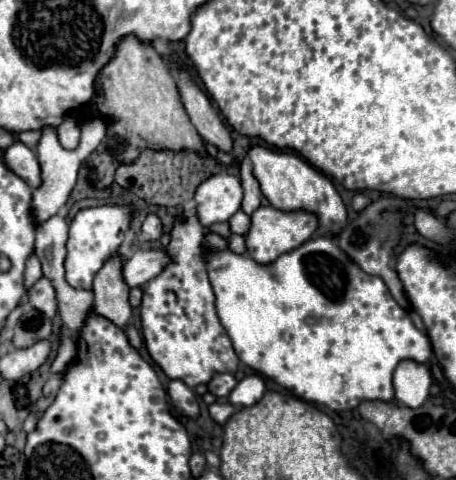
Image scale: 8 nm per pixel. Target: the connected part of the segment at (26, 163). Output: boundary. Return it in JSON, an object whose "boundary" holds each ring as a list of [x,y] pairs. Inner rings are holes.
{"boundary":[[[13,143],[3,151],[3,163],[19,175],[29,187],[41,185],[41,169],[37,165],[37,159],[31,149],[27,149],[23,143]]]}

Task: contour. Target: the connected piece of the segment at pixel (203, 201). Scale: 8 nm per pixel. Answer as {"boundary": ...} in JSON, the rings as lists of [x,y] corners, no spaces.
{"boundary":[[[219,173],[203,181],[195,191],[197,219],[203,227],[229,221],[241,209],[241,181],[229,173]]]}

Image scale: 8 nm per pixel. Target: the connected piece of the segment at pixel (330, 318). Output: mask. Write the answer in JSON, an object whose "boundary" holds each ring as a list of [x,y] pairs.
{"boundary":[[[313,237],[313,239],[305,241],[301,247],[281,255],[271,265],[259,265],[251,257],[237,255],[237,253],[229,251],[229,249],[225,249],[225,251],[207,251],[205,249],[203,259],[205,259],[207,273],[209,273],[209,279],[211,279],[211,285],[213,285],[217,315],[219,315],[221,325],[229,333],[229,339],[233,341],[233,349],[235,349],[239,361],[243,361],[253,371],[277,381],[281,387],[285,387],[287,391],[291,391],[299,399],[325,405],[329,409],[333,409],[333,411],[355,409],[361,401],[373,401],[373,399],[395,401],[395,391],[393,391],[391,377],[393,377],[393,371],[395,371],[399,359],[413,359],[417,363],[425,363],[429,359],[429,355],[431,355],[429,337],[425,333],[421,333],[413,325],[413,321],[409,319],[407,311],[397,305],[397,301],[391,297],[389,289],[385,287],[383,279],[377,277],[377,275],[369,275],[369,273],[357,269],[357,265],[353,265],[353,261],[349,261],[349,257],[345,257],[345,253],[341,253],[341,249],[337,249],[337,243],[333,239],[329,239],[329,237]]]}

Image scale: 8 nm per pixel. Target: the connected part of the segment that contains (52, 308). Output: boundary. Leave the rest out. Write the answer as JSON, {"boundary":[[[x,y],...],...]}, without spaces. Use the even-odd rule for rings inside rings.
{"boundary":[[[41,277],[33,289],[29,289],[29,305],[41,311],[47,317],[55,317],[57,313],[57,299],[53,293],[53,285],[49,285],[49,279]]]}

